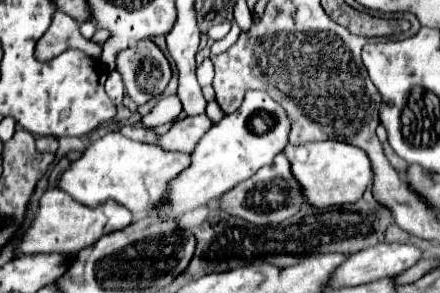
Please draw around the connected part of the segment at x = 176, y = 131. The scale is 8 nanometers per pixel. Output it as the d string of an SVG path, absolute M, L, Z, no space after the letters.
M205 113L203 115L195 115L195 117L185 117L183 121L175 123L165 135L161 135L157 145L165 147L169 151L191 153L195 149L195 143L199 143L203 133L209 131L211 125L213 123Z

